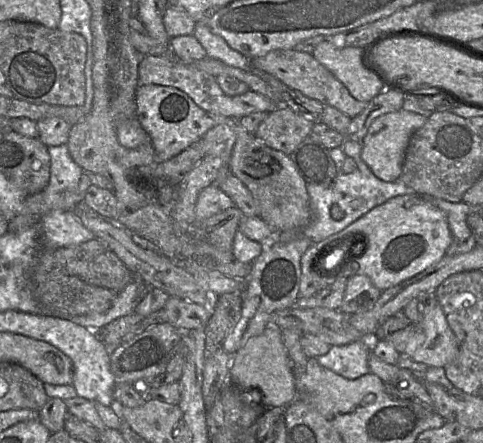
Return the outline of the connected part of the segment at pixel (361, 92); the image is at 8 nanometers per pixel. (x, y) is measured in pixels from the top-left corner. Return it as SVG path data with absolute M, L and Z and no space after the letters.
M326 38L316 46L313 56L356 100L369 102L382 91L382 83L362 66L360 52L360 47L339 48Z

